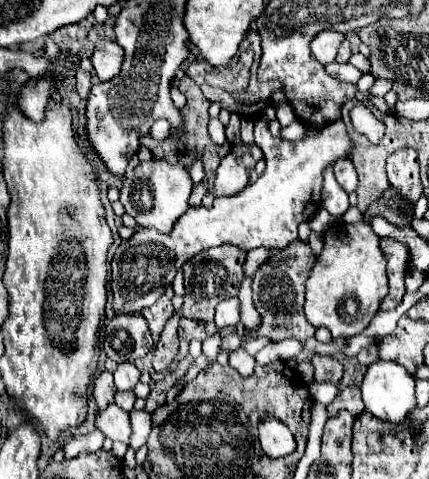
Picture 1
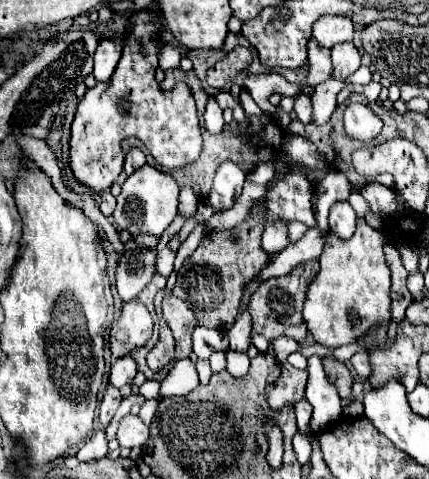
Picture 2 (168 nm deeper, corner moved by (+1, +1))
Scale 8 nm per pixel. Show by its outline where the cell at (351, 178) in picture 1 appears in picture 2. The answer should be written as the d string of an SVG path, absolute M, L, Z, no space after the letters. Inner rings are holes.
M330 170L326 174L326 178L320 184L316 184L314 212L316 212L318 228L326 230L326 218L328 218L330 206L340 200L348 200L350 192L352 192L352 184L348 182L348 178L342 172L334 172L334 170Z

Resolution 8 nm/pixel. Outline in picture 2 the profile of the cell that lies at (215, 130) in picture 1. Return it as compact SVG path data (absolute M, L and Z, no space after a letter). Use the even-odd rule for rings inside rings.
M214 98L208 100L206 104L206 114L204 114L204 126L208 132L218 134L224 128L224 120L222 120L222 108L218 106L218 102Z

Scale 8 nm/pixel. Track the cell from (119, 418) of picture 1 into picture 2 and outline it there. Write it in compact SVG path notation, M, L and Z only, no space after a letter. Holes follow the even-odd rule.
M128 414L126 418L120 420L118 434L116 434L120 446L124 446L124 448L144 446L146 440L148 440L148 436L150 436L150 428L140 420L140 416Z

